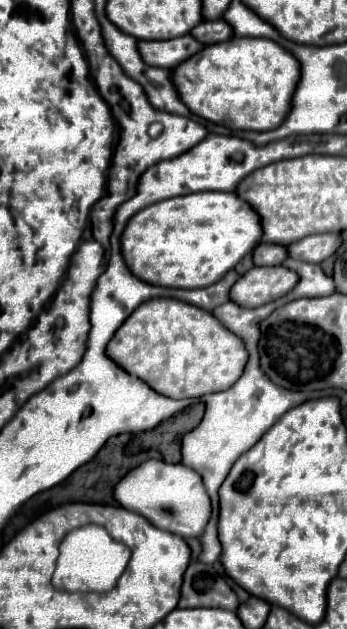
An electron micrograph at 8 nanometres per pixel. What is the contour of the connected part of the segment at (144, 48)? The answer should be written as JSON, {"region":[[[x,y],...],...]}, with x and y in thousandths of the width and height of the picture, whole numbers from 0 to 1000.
{"region":[[[522,56],[510,62],[481,65],[395,65],[395,81],[406,94],[435,107],[499,110],[550,87],[573,84],[585,68],[556,62],[550,56]]]}

